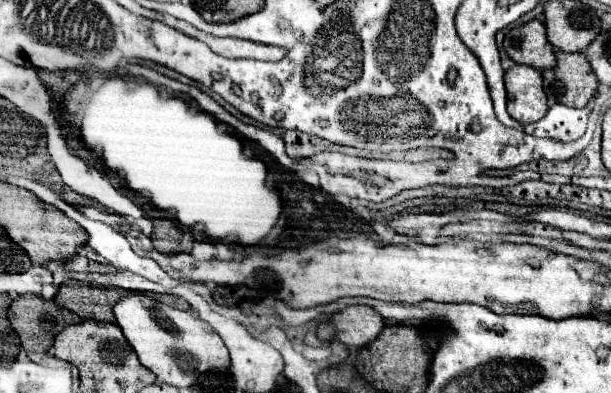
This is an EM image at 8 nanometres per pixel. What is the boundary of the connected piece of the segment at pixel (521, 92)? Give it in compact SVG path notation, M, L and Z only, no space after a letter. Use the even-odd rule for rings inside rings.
M513 65L505 73L505 87L507 87L507 111L509 115L527 125L535 123L547 113L547 95L543 91L541 73L533 67Z

